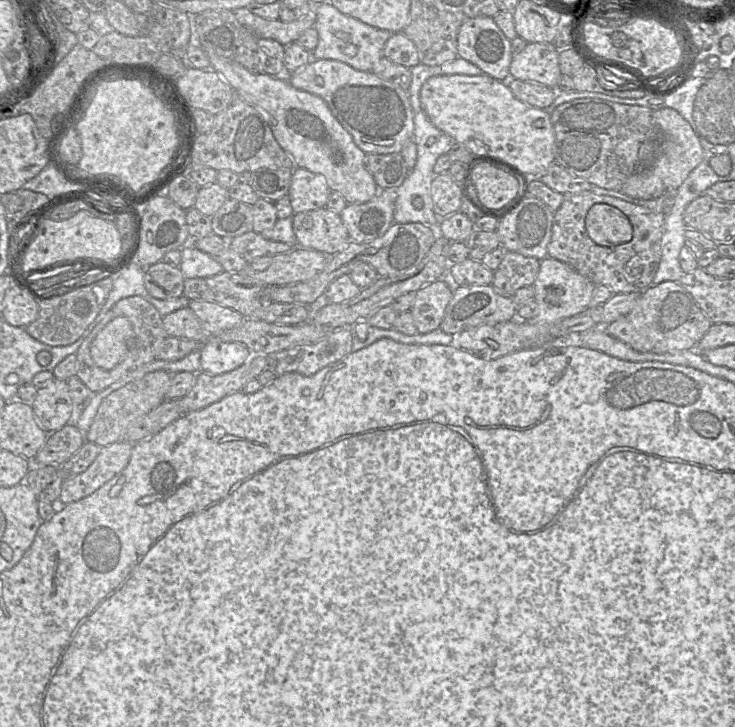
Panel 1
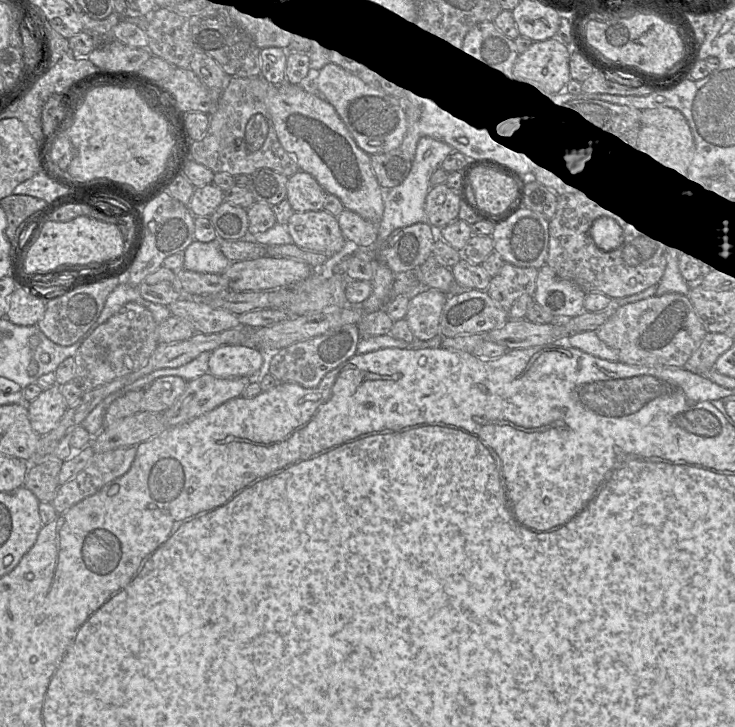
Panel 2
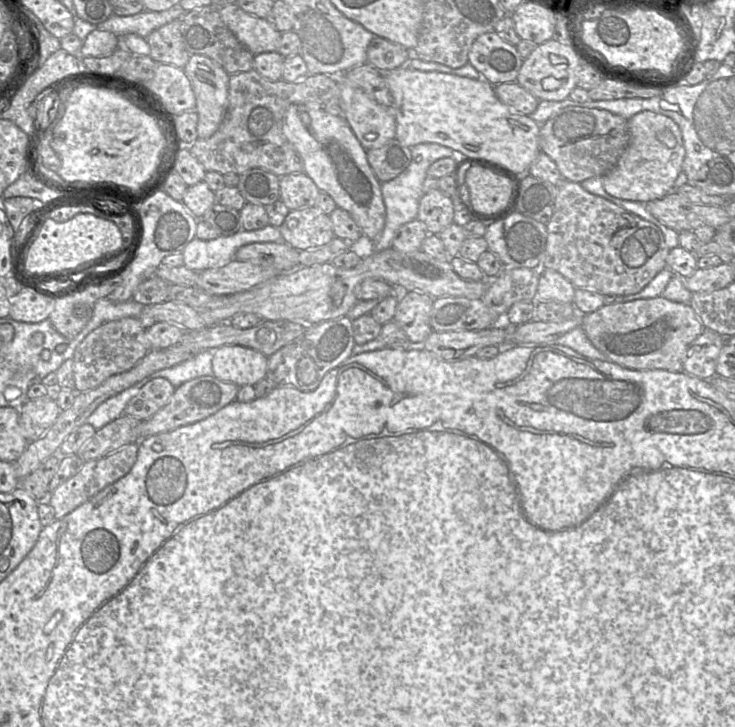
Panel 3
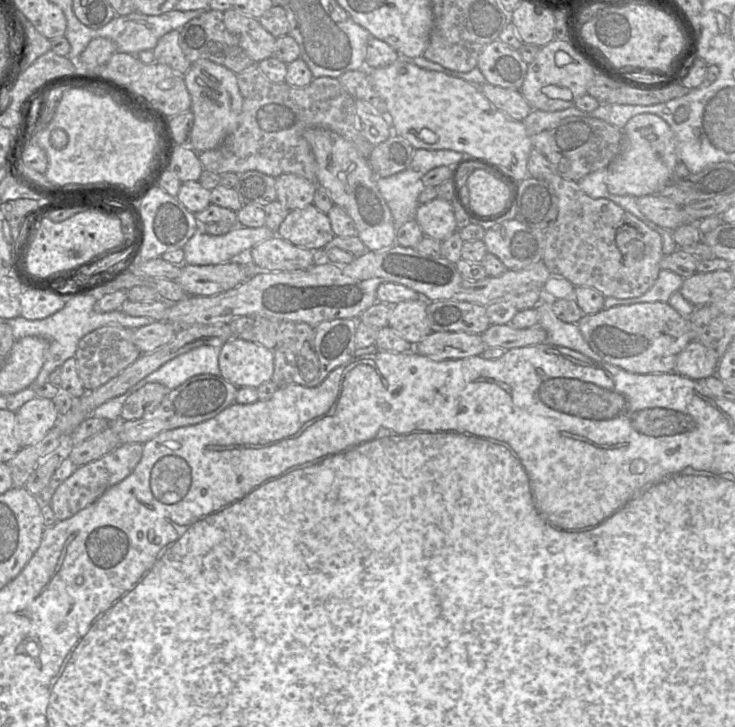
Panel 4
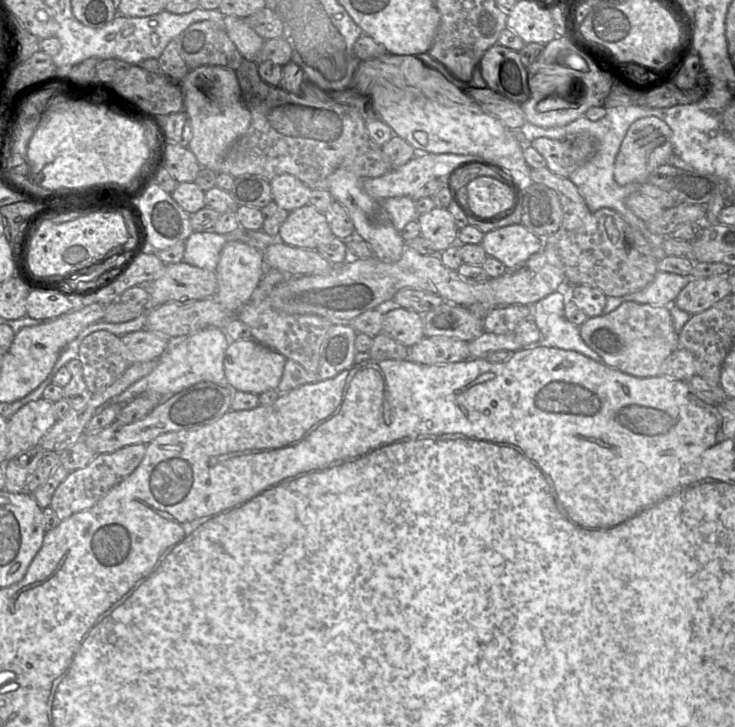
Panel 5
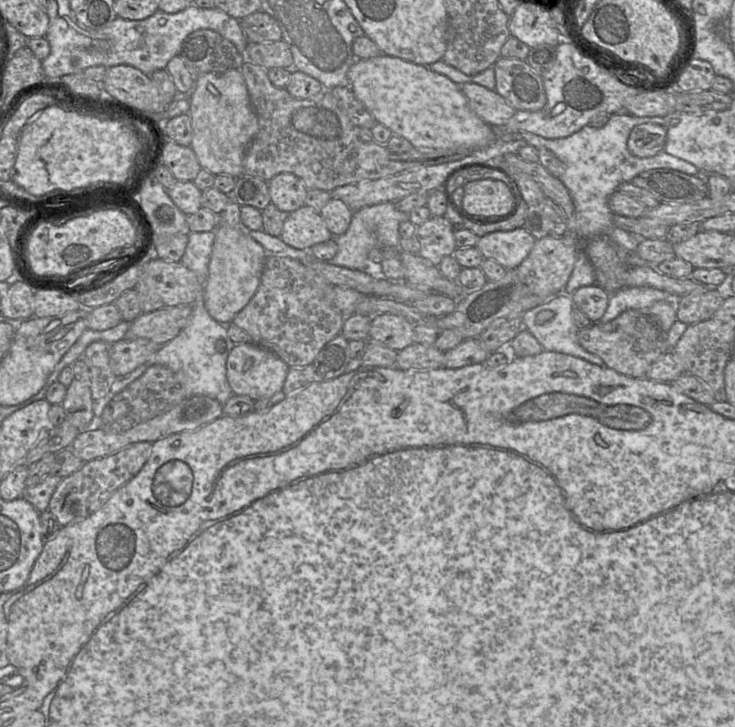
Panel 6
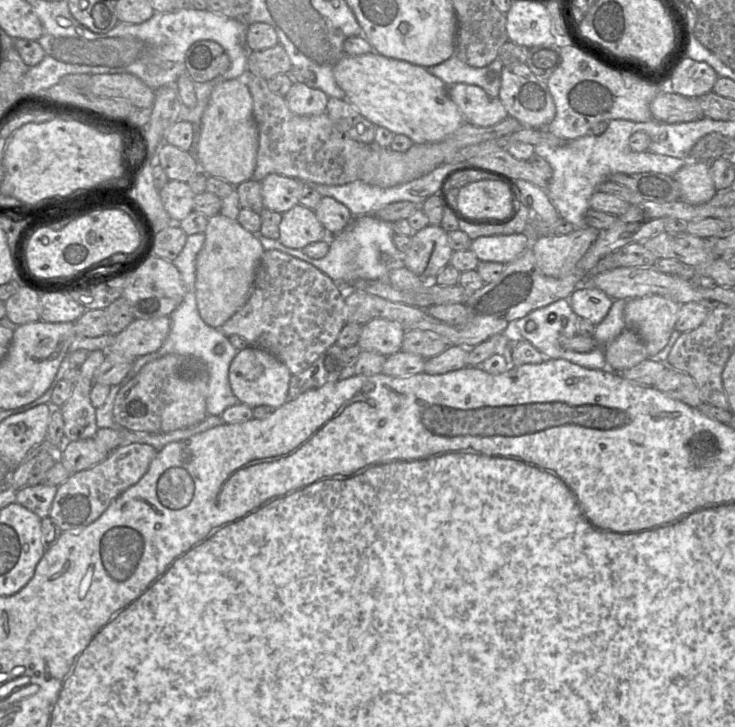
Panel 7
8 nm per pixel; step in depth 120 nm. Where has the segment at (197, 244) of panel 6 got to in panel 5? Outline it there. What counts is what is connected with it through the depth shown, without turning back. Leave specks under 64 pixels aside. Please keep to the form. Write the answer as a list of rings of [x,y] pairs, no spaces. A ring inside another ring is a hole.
[[[240,227],[240,229],[227,234],[218,234],[213,231],[193,231],[185,241],[183,262],[215,272],[223,247],[231,241],[244,241],[246,231],[253,230],[244,230]]]

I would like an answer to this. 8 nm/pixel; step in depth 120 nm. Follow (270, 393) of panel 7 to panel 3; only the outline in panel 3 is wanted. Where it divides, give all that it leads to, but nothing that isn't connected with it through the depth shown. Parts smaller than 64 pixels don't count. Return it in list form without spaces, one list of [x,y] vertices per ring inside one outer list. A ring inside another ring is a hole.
[[[225,345],[213,351],[213,376],[238,387],[254,386],[266,378],[267,368],[268,357],[251,348]]]

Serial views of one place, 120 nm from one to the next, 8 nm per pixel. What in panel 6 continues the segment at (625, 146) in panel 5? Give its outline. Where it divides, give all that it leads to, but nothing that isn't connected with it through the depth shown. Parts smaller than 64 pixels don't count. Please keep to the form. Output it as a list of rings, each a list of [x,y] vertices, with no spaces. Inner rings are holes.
[[[650,123],[637,125],[629,135],[627,147],[636,157],[652,157],[664,150],[666,136],[666,128],[661,125]]]

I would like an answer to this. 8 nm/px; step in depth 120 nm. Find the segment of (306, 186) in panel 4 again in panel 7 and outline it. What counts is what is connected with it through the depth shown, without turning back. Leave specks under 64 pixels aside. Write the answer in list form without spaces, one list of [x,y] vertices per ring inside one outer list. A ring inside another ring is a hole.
[[[269,174],[261,181],[263,208],[285,213],[299,204],[303,182],[282,176]]]

